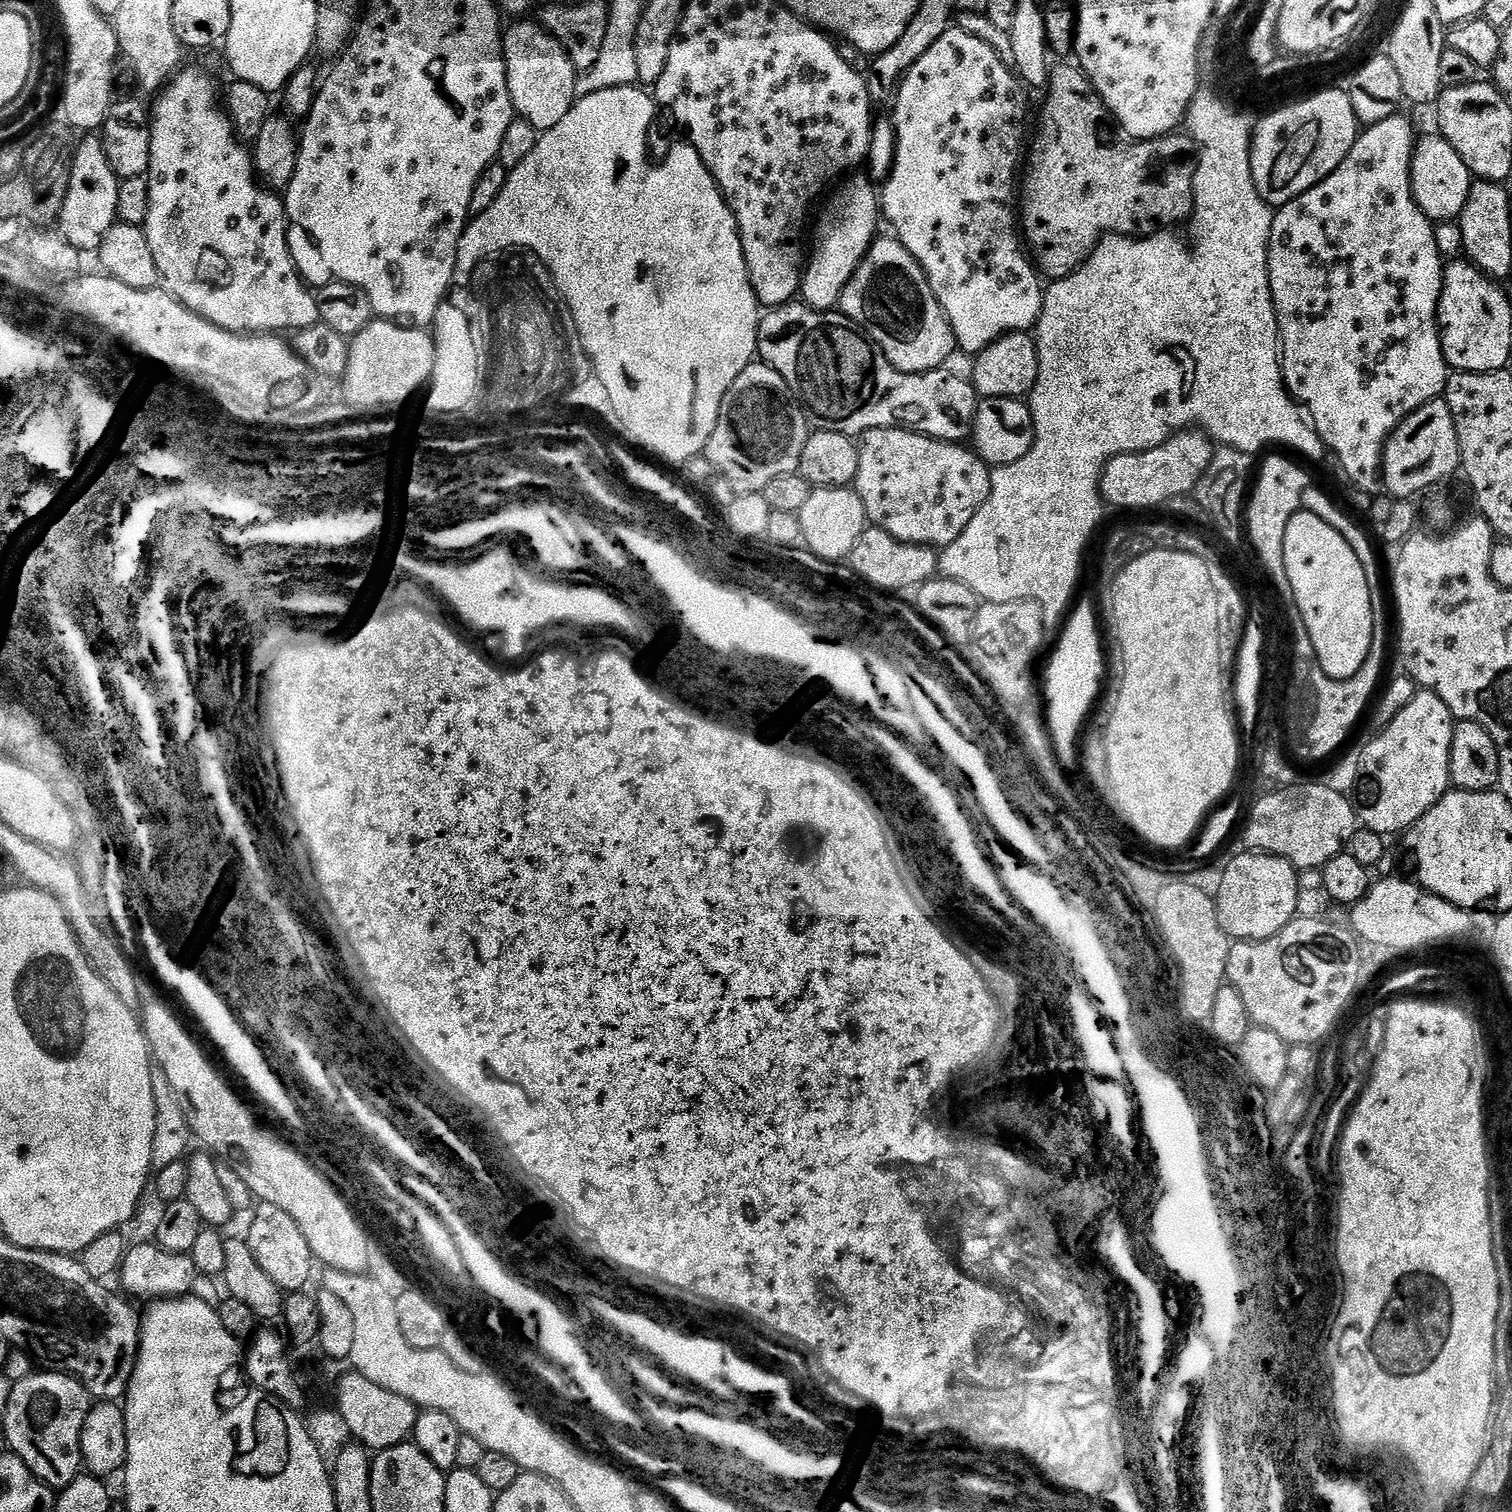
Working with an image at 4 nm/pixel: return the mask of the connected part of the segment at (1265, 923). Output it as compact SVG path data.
M1267 854L1233 855L1227 861L1228 869L1220 880L1220 889L1214 892L1216 913L1222 930L1233 941L1265 940L1297 919L1296 907L1302 889L1296 881L1297 869L1277 856Z

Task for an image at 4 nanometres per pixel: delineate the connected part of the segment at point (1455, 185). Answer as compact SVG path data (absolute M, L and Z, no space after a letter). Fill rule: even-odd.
M1421 135L1417 139L1416 149L1412 152L1412 193L1416 204L1429 220L1455 221L1459 218L1473 183L1472 171L1468 169L1466 162L1462 162L1462 158L1458 158L1458 150L1454 150L1454 146L1450 146L1450 142L1443 136Z

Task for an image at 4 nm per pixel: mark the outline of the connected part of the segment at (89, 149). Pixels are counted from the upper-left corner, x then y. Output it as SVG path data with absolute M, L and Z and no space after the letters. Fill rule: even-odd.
M88 134L74 148L70 186L66 202L60 211L58 231L80 253L95 253L106 238L106 234L118 222L118 190L121 179L112 169L103 139L96 134Z

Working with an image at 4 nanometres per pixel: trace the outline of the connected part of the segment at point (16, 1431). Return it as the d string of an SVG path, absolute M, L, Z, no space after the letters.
M40 1370L31 1376L15 1381L10 1394L10 1402L6 1406L6 1414L2 1417L4 1424L4 1436L15 1455L30 1466L30 1470L42 1483L47 1484L53 1490L59 1490L70 1486L74 1478L82 1474L84 1455L80 1449L82 1438L82 1426L88 1417L90 1397L83 1383L75 1376L69 1376L59 1370Z

